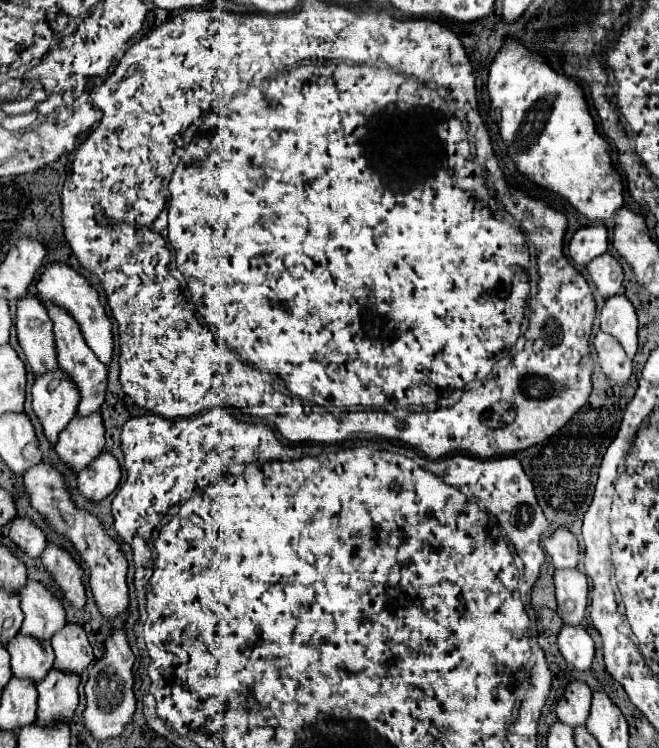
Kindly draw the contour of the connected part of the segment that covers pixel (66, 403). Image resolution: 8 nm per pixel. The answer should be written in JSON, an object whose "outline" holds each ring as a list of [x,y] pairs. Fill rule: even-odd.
{"outline":[[[56,368],[52,372],[36,376],[32,398],[32,408],[44,428],[46,438],[56,444],[58,434],[76,414],[80,402],[80,392],[76,384],[60,368]]]}

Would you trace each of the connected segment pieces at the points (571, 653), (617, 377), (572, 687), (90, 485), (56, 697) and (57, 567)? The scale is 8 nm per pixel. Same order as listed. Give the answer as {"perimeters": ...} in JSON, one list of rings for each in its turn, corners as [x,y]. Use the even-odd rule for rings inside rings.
{"perimeters":[[[[562,624],[558,632],[558,648],[564,660],[574,666],[578,672],[586,672],[594,660],[594,640],[586,632],[584,626]]],[[[598,332],[594,336],[594,348],[598,352],[600,366],[608,378],[612,378],[618,384],[622,384],[630,378],[632,360],[626,356],[624,348],[620,346],[620,342],[614,336],[610,336],[606,332]]],[[[572,680],[564,690],[564,698],[556,704],[558,720],[572,728],[582,726],[590,712],[590,700],[592,690],[588,688],[588,684],[582,680]]],[[[104,450],[84,470],[80,470],[78,488],[86,498],[102,500],[110,492],[114,492],[120,478],[122,478],[122,468],[118,460]]],[[[52,668],[38,688],[38,722],[52,724],[54,720],[70,720],[78,704],[80,676]]],[[[48,540],[40,558],[46,570],[52,574],[58,588],[62,590],[62,594],[66,596],[66,600],[78,610],[84,610],[86,594],[82,584],[82,568],[72,558],[72,554],[66,552],[60,544],[54,544],[52,540]]]]}

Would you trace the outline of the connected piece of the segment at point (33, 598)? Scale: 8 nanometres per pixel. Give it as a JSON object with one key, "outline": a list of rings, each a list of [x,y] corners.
{"outline":[[[26,580],[20,596],[20,608],[24,612],[22,634],[34,636],[38,640],[50,642],[56,630],[66,622],[66,612],[58,596],[54,596],[44,584],[36,580]]]}

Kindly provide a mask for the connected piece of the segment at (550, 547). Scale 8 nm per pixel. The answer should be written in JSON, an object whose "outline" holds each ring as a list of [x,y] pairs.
{"outline":[[[564,526],[556,528],[544,540],[544,548],[550,554],[556,568],[576,568],[578,542],[576,542],[576,536],[568,528],[564,528]]]}

